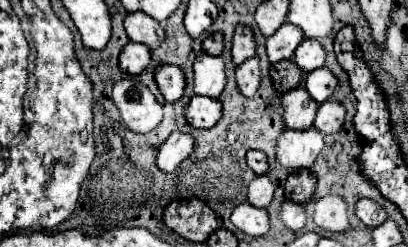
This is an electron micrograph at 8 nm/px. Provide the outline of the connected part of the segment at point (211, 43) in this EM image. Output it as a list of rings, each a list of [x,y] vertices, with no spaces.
[[[220,32],[210,34],[204,40],[204,44],[202,44],[202,50],[208,52],[208,54],[212,54],[212,56],[220,56],[222,54],[222,48],[224,48],[224,36]]]

